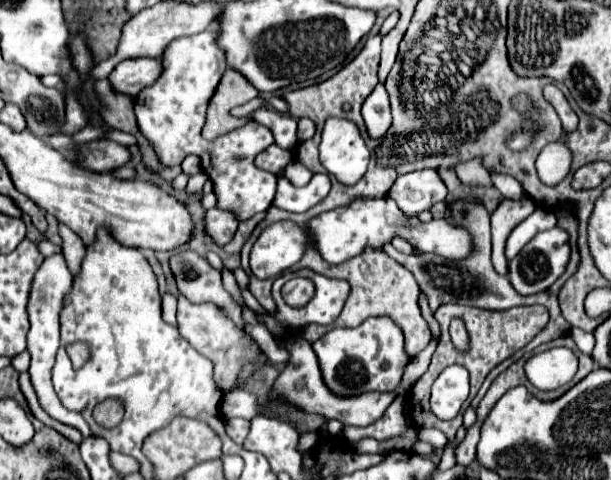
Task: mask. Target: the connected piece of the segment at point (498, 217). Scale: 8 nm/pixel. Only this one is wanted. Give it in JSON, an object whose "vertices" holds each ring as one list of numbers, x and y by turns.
{"vertices":[[527,197,521,201,513,201,513,199,501,199,501,203,497,205,497,209,491,213,491,235,493,235,493,267,499,275,507,275,509,273,509,265,503,253,505,247,505,237,509,237,509,233,513,231,513,227,517,227,527,215,531,215,535,209,535,203]]}

